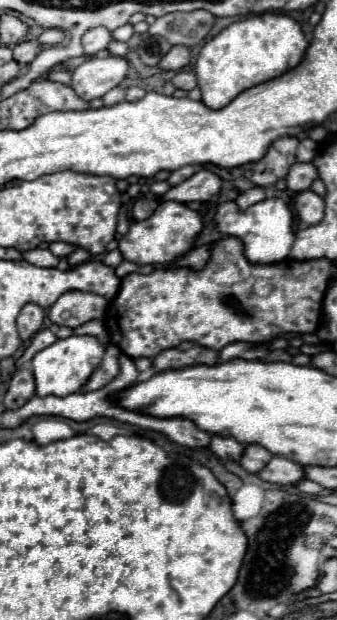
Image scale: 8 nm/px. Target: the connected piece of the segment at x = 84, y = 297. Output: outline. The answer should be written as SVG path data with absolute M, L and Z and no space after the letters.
M66 292L48 310L48 318L58 326L78 328L84 322L100 320L106 314L108 300L88 292Z

